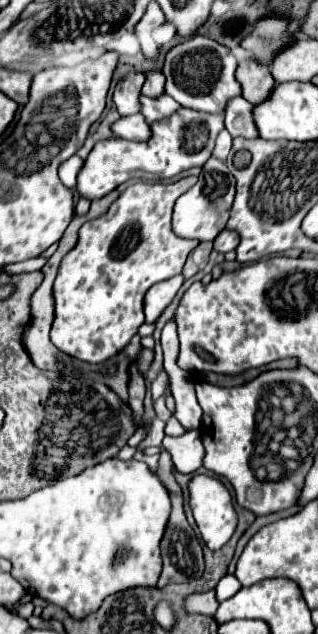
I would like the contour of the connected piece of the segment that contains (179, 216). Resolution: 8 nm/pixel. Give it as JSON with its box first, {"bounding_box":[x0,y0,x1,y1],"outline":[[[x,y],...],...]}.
{"bounding_box":[172,157,236,241],"outline":[[[210,157],[202,167],[202,173],[198,175],[196,185],[178,197],[174,205],[174,213],[172,213],[172,231],[178,237],[186,237],[186,239],[214,241],[216,235],[226,227],[228,213],[230,213],[234,193],[236,193],[234,187],[236,187],[236,181],[232,173],[228,171],[226,163],[216,157]]]}

